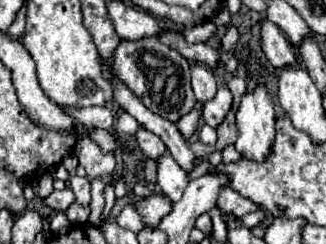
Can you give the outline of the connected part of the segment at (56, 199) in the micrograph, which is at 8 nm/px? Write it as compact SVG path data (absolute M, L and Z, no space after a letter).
M69 187L63 189L63 191L53 191L49 197L43 199L43 203L45 203L47 207L51 207L53 211L67 211L67 207L69 207L73 201L75 201L75 195L73 195L73 191L71 191Z

